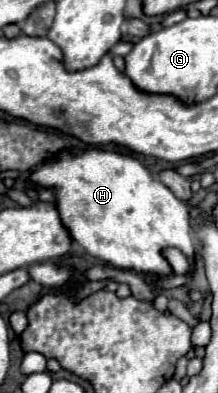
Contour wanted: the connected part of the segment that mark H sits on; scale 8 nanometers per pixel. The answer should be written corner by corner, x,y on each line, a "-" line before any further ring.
78,151
78,155
66,155
66,159
58,159
58,163
46,163
46,167
36,169
30,181
56,189
54,197
64,227
92,257
118,269
170,277
174,271
162,251
176,247
188,257
188,275
192,275
196,267
196,247
190,227
190,209
176,199
164,183
156,181
138,159
112,151

